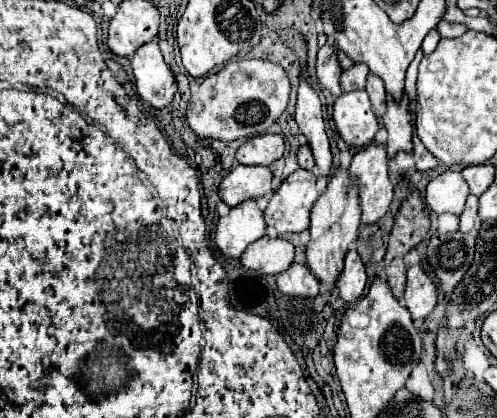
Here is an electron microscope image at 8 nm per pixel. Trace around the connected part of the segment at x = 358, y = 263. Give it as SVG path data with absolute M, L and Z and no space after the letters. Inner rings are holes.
M351 247L351 251L345 255L345 267L337 279L337 289L339 289L339 295L347 301L347 303L353 303L361 297L363 289L365 289L365 281L367 281L367 275L365 275L365 265L357 253L355 247Z

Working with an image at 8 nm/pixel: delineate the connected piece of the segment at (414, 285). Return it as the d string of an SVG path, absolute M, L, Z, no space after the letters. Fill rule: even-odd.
M413 265L407 269L407 283L405 283L405 305L411 311L413 321L425 319L435 303L437 303L437 293L435 293L435 283L423 273L419 265Z

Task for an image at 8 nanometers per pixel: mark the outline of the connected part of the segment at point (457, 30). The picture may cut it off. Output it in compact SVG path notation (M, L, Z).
M439 21L439 25L435 27L439 31L441 37L457 37L457 35L463 35L467 31L465 25L459 25L459 23L447 23L447 21Z

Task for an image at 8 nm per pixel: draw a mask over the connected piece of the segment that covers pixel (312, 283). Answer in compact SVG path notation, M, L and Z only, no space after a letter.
M293 263L285 273L277 275L277 289L287 297L317 297L319 281L307 265Z

